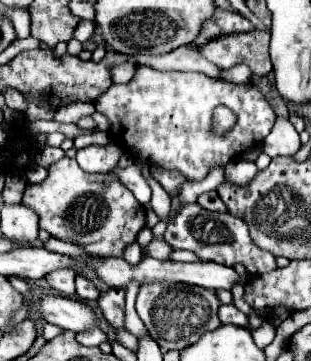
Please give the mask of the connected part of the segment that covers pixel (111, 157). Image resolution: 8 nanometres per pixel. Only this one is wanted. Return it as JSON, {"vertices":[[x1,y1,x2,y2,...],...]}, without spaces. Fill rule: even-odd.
{"vertices":[[114,142,106,144,106,146,92,144,86,148,80,148,76,152,76,160,78,160,80,168,86,172,110,172,116,168,122,154,124,154,124,150]]}

